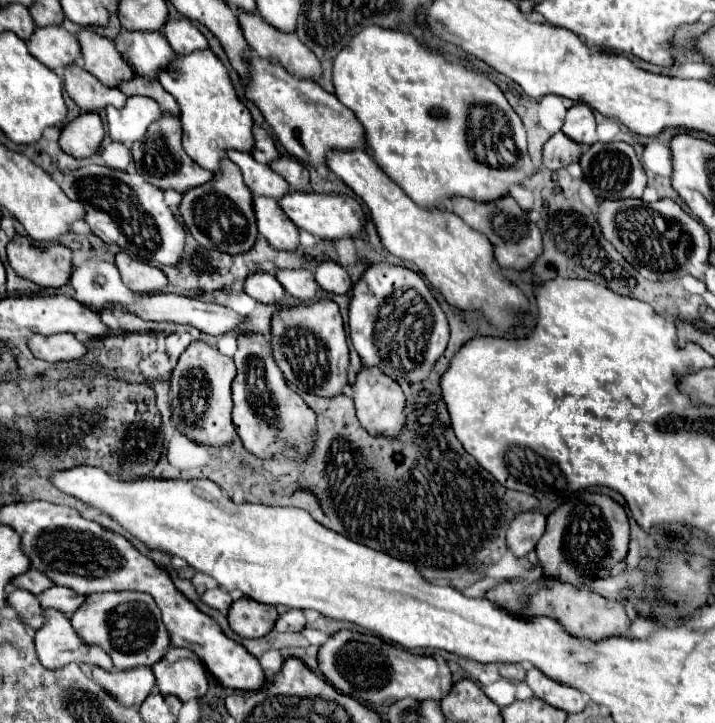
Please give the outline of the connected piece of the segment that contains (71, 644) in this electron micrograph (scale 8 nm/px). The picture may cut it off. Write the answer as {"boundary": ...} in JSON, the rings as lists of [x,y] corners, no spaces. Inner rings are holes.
{"boundary":[[[45,610],[47,620],[35,634],[35,646],[39,660],[45,668],[61,668],[71,662],[85,662],[89,666],[101,666],[113,670],[111,656],[97,644],[85,644],[71,626],[69,616],[59,610]]]}

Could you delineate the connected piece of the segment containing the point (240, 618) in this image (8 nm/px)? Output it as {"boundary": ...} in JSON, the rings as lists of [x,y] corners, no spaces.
{"boundary":[[[247,596],[233,602],[229,608],[229,626],[245,638],[261,638],[269,634],[277,622],[279,614],[275,606],[255,602]]]}

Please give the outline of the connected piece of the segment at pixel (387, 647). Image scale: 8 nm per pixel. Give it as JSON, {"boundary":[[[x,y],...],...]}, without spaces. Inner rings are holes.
{"boundary":[[[339,630],[319,648],[319,670],[327,682],[343,694],[367,704],[391,704],[401,698],[441,700],[449,694],[451,670],[447,662],[429,654],[411,654],[403,648],[383,642],[379,636],[369,636],[353,630]]]}

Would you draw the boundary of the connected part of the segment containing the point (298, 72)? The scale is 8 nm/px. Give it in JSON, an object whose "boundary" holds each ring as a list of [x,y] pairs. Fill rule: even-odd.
{"boundary":[[[237,10],[237,20],[249,48],[257,52],[257,56],[277,56],[277,60],[281,60],[285,70],[293,76],[315,78],[321,74],[319,60],[297,40],[293,32],[281,32],[261,16],[245,10]]]}

